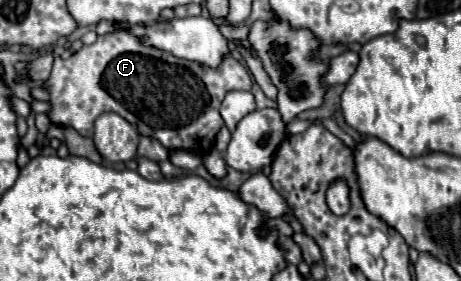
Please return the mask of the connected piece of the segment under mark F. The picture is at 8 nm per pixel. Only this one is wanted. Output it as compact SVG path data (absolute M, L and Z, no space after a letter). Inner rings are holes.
M118 29L114 33L98 37L98 41L92 45L84 45L80 51L76 51L68 59L56 57L52 75L46 81L46 87L50 91L52 111L48 113L48 117L52 123L58 123L62 127L72 125L80 135L92 137L96 117L106 111L114 111L122 115L140 135L158 139L168 151L184 149L204 157L208 149L214 145L216 133L224 125L218 113L224 95L236 89L248 91L252 87L252 79L248 69L230 53L228 57L224 57L224 61L216 69L204 69L204 65L196 65L196 61L184 61L166 51L146 47L126 29Z

